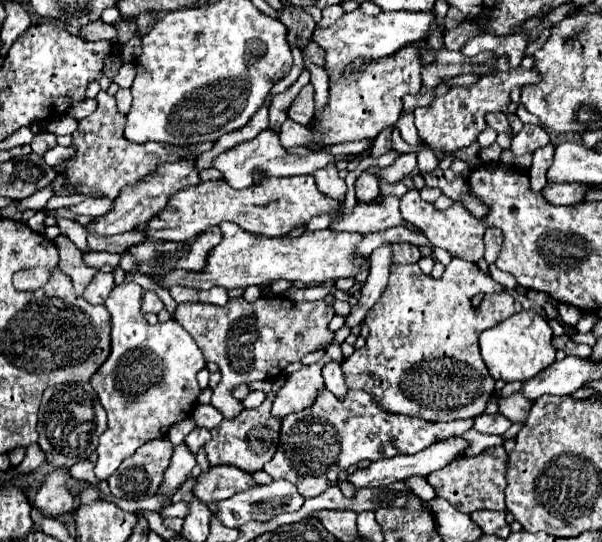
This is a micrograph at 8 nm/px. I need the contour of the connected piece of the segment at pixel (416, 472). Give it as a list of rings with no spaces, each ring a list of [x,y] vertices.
[[[454,436],[450,440],[442,440],[438,444],[432,444],[430,448],[424,448],[422,452],[414,454],[414,456],[394,456],[394,458],[388,458],[388,460],[376,460],[372,462],[368,468],[364,470],[356,470],[354,474],[348,476],[348,480],[356,486],[356,488],[366,488],[366,486],[386,486],[386,484],[392,484],[396,480],[406,480],[410,476],[428,476],[430,472],[434,470],[440,470],[444,468],[446,464],[450,464],[454,458],[462,456],[464,450],[470,446],[468,440],[464,440],[462,436]]]

